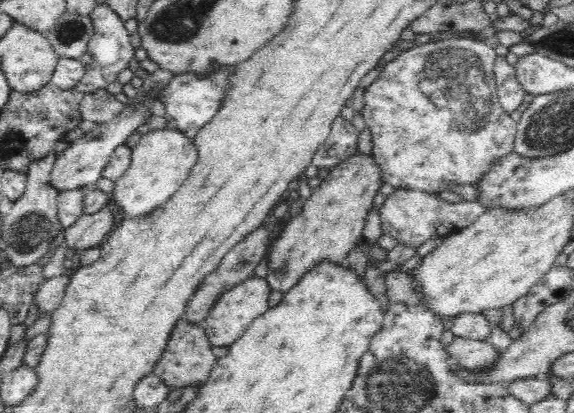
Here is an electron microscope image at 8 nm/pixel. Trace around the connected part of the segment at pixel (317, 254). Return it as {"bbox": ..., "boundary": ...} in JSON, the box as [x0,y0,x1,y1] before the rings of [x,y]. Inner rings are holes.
{"bbox":[265,151,383,293],"boundary":[[[357,151],[351,158],[343,161],[337,167],[331,168],[329,175],[322,180],[320,186],[311,189],[312,194],[305,199],[301,212],[291,218],[285,225],[285,229],[271,243],[266,257],[269,271],[265,279],[272,291],[281,291],[281,293],[289,291],[294,285],[297,285],[305,273],[313,269],[313,266],[319,265],[321,261],[345,264],[349,251],[362,241],[362,231],[367,214],[373,206],[373,198],[383,183],[381,170],[373,162],[371,153],[365,155]]]}

